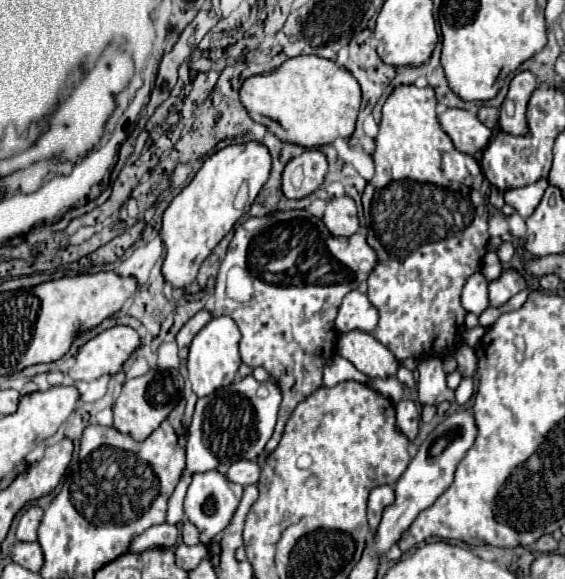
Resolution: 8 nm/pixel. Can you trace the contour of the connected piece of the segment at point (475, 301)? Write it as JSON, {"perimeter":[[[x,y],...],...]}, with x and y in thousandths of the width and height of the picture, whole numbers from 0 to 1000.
{"perimeter":[[[842,470],[839,477],[832,477],[832,484],[821,491],[818,528],[825,539],[846,542],[846,546],[867,528],[864,484],[853,477],[853,470]]]}

